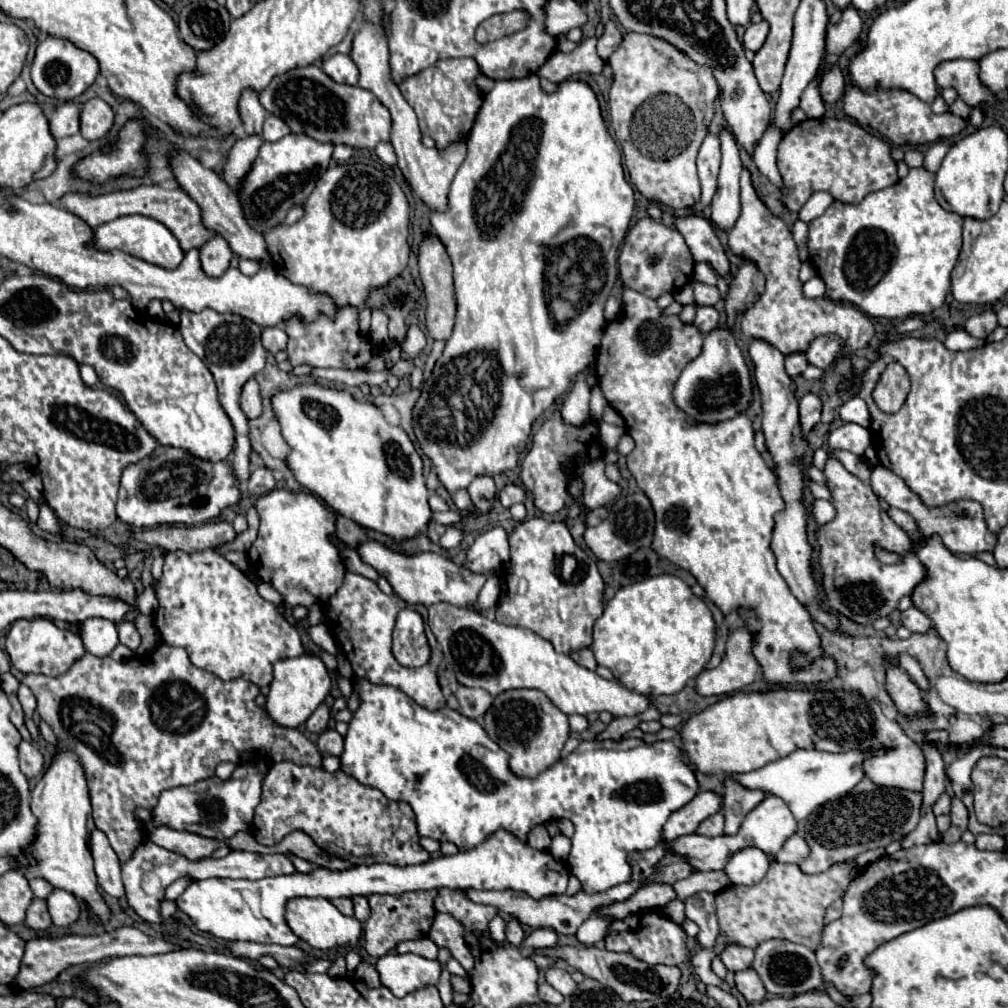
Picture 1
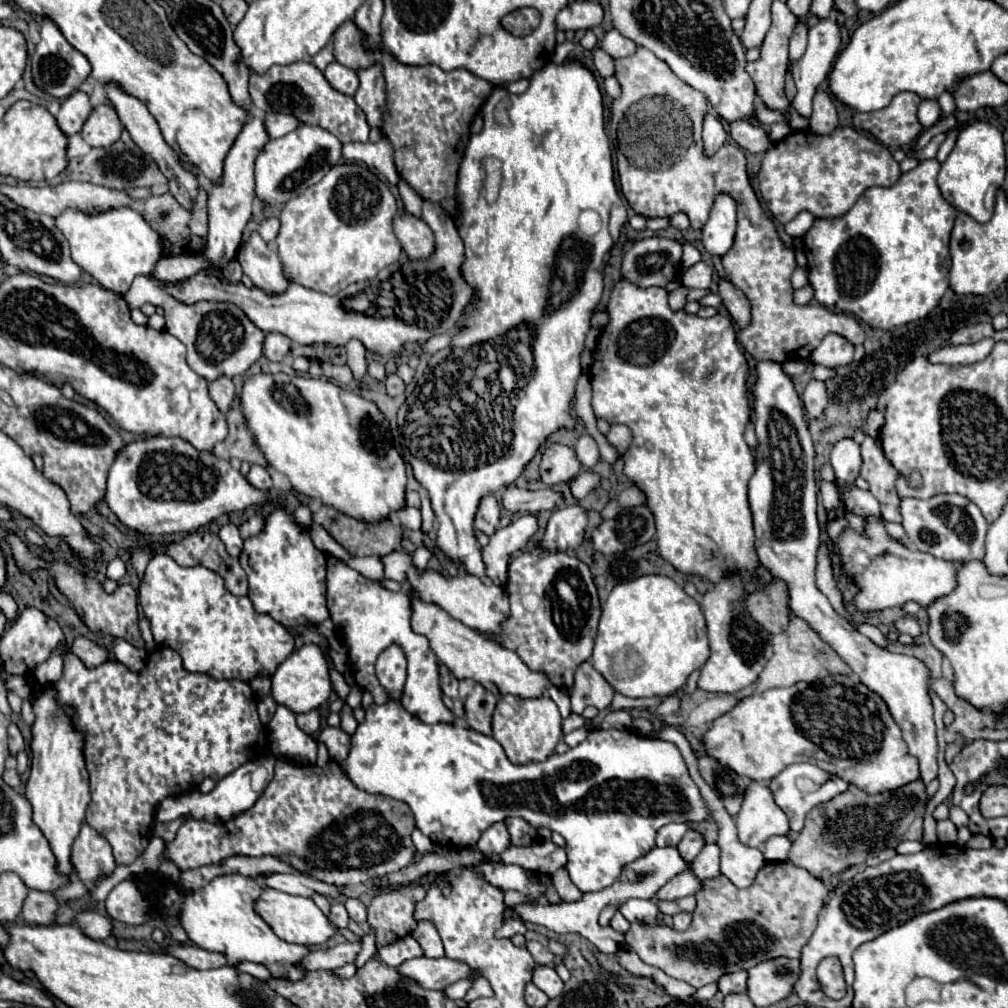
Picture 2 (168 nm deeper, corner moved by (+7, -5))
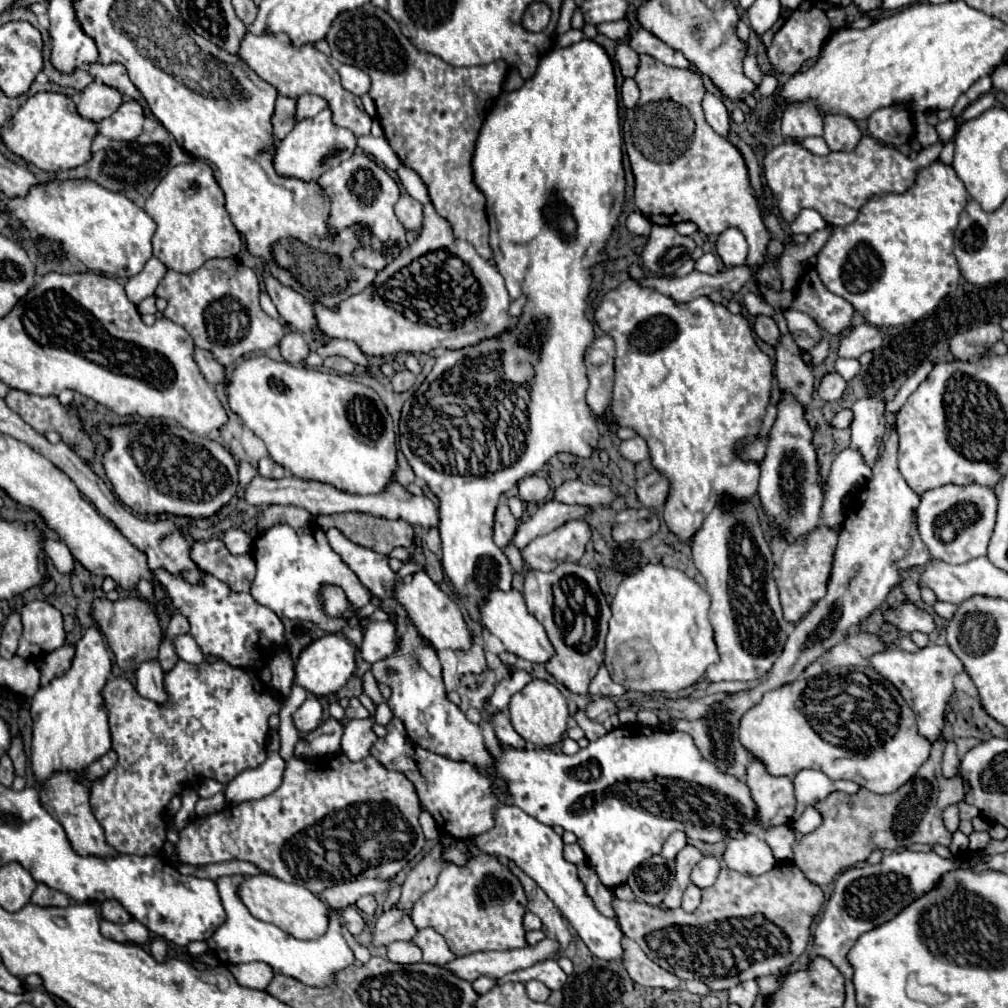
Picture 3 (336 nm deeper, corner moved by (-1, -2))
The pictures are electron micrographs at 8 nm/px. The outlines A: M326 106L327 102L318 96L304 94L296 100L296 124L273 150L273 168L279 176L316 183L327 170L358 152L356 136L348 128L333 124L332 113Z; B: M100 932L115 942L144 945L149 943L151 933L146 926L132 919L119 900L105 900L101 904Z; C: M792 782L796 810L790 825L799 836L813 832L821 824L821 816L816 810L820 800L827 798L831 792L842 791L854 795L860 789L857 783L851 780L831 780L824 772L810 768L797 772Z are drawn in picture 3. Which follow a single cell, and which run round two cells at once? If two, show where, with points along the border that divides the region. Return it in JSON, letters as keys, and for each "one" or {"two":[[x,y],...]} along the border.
{"A":{"two":[[325,109],[312,117],[306,117],[296,123]]},"B":{"two":[[101,918],[109,919],[113,922],[125,922],[131,919]]},"C":"one"}

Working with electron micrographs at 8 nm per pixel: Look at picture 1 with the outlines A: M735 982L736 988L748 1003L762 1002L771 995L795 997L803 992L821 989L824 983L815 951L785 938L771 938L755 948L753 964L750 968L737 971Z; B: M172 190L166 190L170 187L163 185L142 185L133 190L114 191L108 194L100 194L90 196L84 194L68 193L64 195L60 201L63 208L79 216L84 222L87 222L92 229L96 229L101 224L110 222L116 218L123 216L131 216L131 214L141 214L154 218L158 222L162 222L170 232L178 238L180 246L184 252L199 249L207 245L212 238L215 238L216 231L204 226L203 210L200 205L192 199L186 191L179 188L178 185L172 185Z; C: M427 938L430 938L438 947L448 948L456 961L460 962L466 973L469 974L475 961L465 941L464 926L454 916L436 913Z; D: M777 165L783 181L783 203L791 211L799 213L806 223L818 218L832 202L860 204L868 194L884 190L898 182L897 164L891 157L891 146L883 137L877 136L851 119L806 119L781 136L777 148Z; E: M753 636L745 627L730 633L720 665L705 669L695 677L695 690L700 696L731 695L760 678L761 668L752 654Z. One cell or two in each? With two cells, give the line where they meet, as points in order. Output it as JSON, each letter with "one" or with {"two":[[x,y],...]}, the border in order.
{"A":{"two":[[751,966],[759,975],[769,995]]},"B":"one","C":"one","D":{"two":[[835,200],[829,193],[820,190],[801,206],[798,210],[799,212]]},"E":"one"}

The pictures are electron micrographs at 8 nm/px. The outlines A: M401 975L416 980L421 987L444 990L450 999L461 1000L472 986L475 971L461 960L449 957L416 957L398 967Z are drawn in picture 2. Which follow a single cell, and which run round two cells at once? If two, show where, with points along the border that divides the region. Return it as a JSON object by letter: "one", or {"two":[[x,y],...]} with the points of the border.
{"A":{"two":[[470,978],[461,978],[451,982],[443,989]]}}

